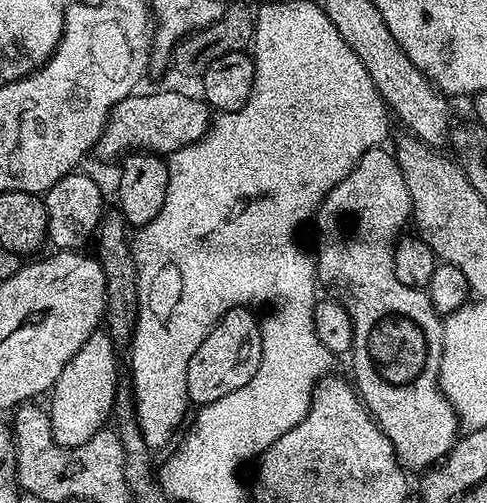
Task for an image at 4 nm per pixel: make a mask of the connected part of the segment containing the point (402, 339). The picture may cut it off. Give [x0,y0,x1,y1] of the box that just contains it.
[314,147,458,471]

